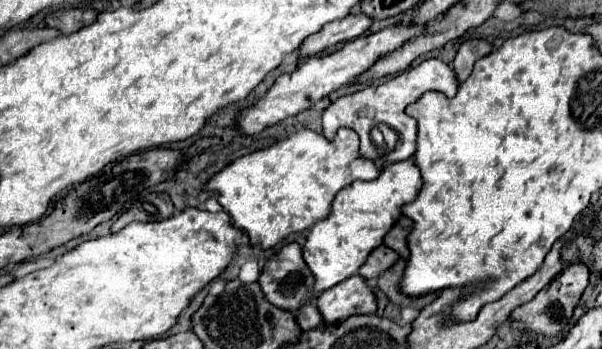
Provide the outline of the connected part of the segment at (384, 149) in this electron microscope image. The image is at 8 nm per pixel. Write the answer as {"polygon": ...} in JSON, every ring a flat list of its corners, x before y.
{"polygon":[[425,59,413,69,407,69,393,79,381,85,369,85,357,93,349,93,333,101,323,113,323,135,327,139,335,137,339,127,349,127,357,131,361,139,361,155,379,161,379,165,391,165,415,155,415,139,417,139,417,123,413,117,405,113,405,107,417,101,427,91,441,91,453,97,459,89,459,81,455,69,441,59]]}

